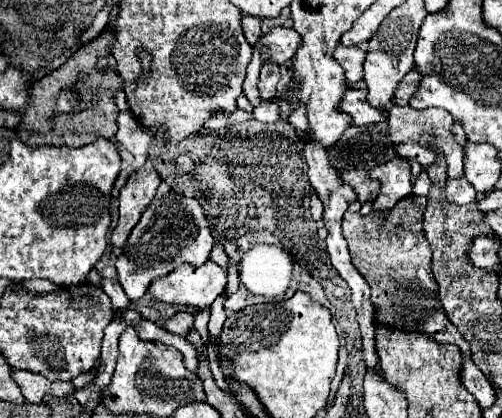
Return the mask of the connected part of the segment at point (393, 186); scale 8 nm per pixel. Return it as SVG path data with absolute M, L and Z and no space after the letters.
M396 156L392 161L374 167L366 173L370 179L380 181L380 193L372 201L372 209L378 213L388 213L394 203L412 193L410 187L411 169L407 159Z

